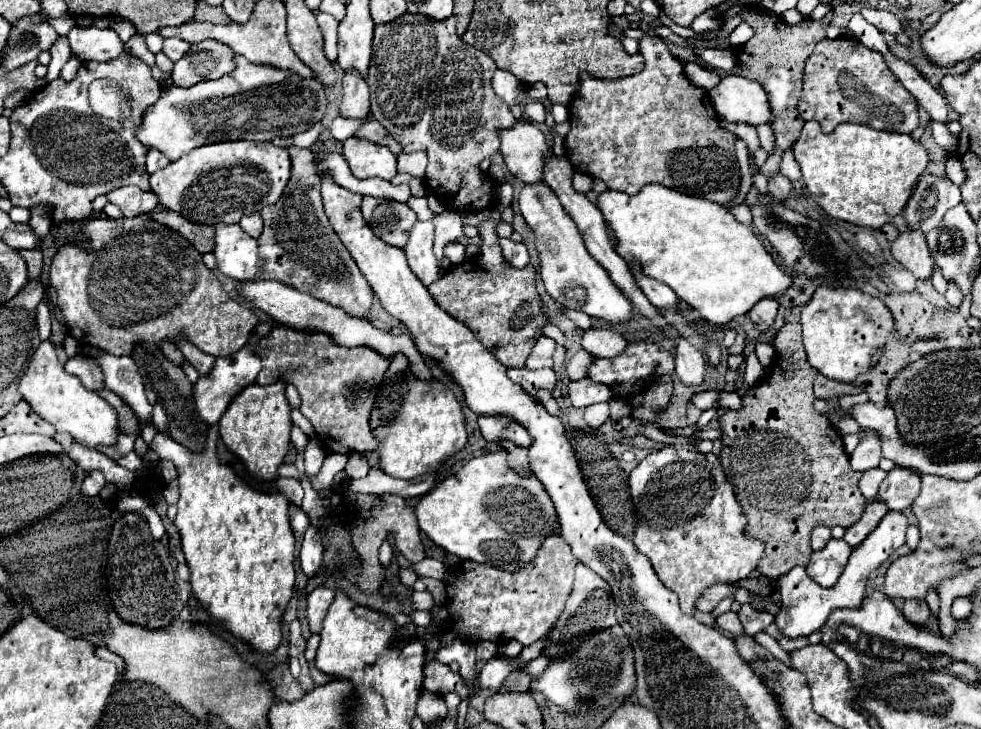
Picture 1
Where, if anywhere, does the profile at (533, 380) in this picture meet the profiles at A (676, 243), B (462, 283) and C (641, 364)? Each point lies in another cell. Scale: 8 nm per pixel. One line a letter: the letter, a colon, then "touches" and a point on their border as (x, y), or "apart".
A: apart
B: touches (516, 367)
C: apart

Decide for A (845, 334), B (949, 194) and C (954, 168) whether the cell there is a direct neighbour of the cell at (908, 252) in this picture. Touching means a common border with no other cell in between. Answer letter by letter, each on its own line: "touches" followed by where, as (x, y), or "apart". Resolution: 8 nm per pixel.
A: apart
B: touches (916, 230)
C: apart

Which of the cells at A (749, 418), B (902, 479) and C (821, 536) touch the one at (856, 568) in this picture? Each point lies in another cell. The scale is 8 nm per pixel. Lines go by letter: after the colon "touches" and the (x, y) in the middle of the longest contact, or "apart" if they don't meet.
A: touches (790, 569)
B: touches (897, 510)
C: apart

